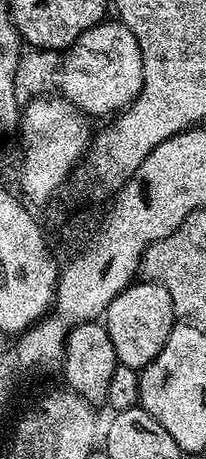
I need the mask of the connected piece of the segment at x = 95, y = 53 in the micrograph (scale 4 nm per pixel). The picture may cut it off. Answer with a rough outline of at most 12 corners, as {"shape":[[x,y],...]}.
{"shape":[[118,19],[63,52],[40,50],[40,96],[108,117],[144,88],[138,39]]}

